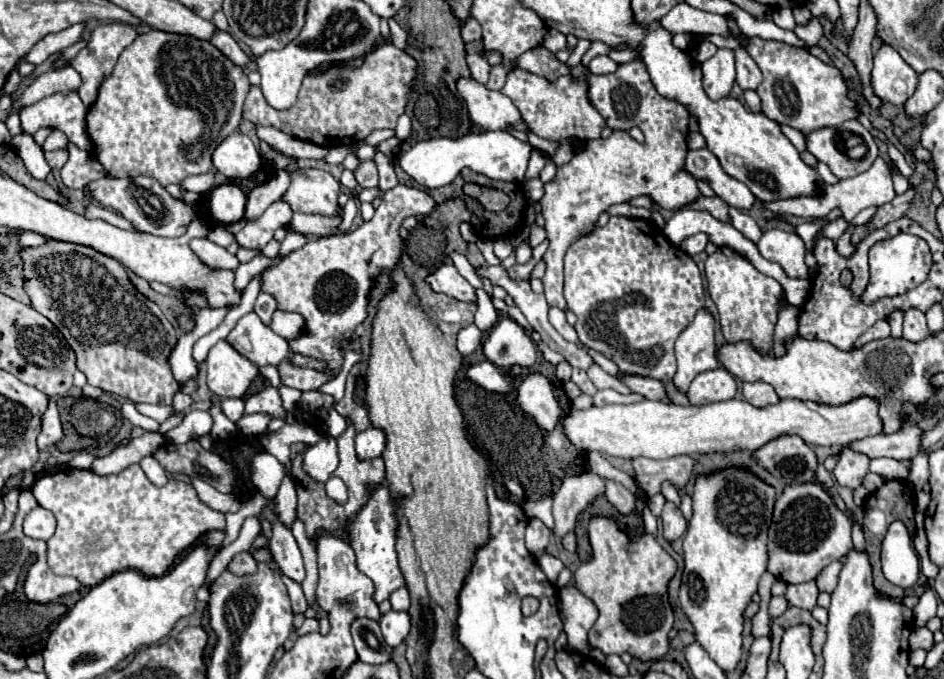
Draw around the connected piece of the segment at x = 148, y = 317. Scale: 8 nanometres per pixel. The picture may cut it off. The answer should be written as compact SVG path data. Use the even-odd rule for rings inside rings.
M47 240L35 248L23 248L19 252L23 260L23 290L31 298L31 306L49 318L57 330L65 336L67 344L77 356L77 368L87 376L91 386L99 386L111 394L127 398L131 402L149 402L159 406L173 404L173 396L179 390L177 380L169 372L169 358L153 348L169 348L177 344L177 330L163 316L159 306L145 298L129 280L127 270L113 258L79 244Z

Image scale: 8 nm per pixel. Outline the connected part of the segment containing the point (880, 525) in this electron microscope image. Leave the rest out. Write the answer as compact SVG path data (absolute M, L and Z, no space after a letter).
M889 480L885 482L885 486L881 486L879 490L871 492L867 502L863 504L865 508L865 518L863 518L863 532L865 532L865 540L867 540L867 554L869 554L869 562L873 568L873 584L877 588L877 592L887 594L891 598L903 598L903 588L891 584L889 580L885 580L883 572L881 572L881 560L879 560L879 552L881 552L881 542L885 538L885 532L889 528L889 524L893 520L901 520L909 532L915 532L915 524L913 524L913 492L905 482L897 482L897 480Z

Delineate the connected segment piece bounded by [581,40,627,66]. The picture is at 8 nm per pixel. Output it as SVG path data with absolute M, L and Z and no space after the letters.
M593 40L593 42L591 42L591 48L585 52L585 56L583 56L581 64L583 64L583 66L587 66L587 64L591 62L591 58L595 58L595 56L599 56L599 54L609 54L611 50L625 50L625 48L627 48L627 44L619 44L617 48L611 48L611 46L609 46L609 44L605 44L605 42Z

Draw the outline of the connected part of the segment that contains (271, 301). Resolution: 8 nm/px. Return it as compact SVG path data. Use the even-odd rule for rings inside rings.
M264 292L259 293L254 306L254 311L266 326L269 326L271 322L271 316L276 308L277 303L272 295Z

